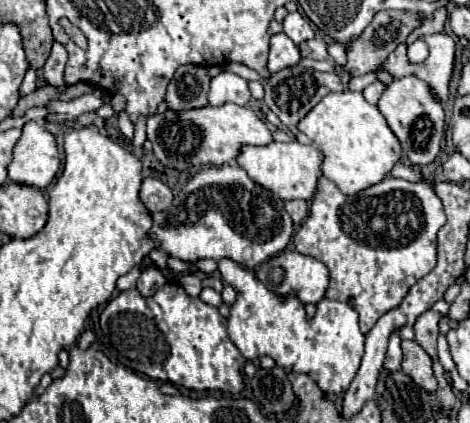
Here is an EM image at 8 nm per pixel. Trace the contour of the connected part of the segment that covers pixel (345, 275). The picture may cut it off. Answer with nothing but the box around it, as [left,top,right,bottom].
[294,176,446,334]

